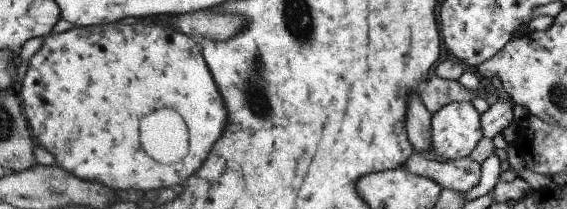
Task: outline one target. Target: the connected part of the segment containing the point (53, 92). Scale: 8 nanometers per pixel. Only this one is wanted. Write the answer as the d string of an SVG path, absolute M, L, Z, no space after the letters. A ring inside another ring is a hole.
M137 22L133 26L131 24L107 24L107 26L102 25L99 28L97 26L75 27L73 30L54 36L49 34L46 36L42 47L28 60L28 63L27 74L25 74L22 83L19 84L17 93L35 142L53 154L55 165L84 181L101 182L101 184L107 184L109 188L115 188L115 190L159 190L159 188L177 186L177 184L185 182L191 174L195 174L203 166L212 146L218 141L228 125L228 110L225 101L219 92L208 64L205 62L199 42L175 32L173 28L169 28L165 24L141 24L141 22ZM159 108L173 108L189 122L191 150L187 154L187 162L181 162L181 164L175 164L175 166L161 166L141 150L141 146L139 146L139 120L143 116L147 116L149 112L155 112Z

